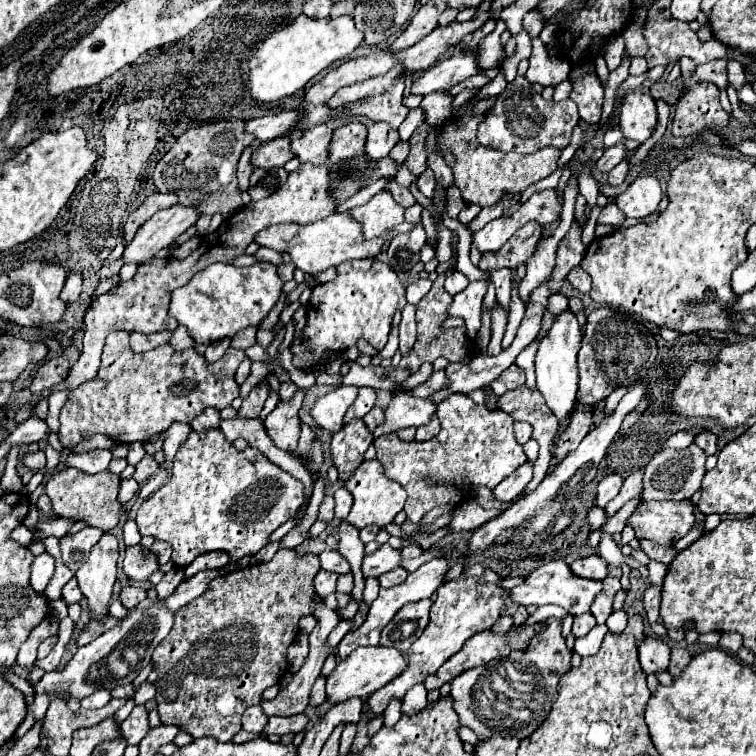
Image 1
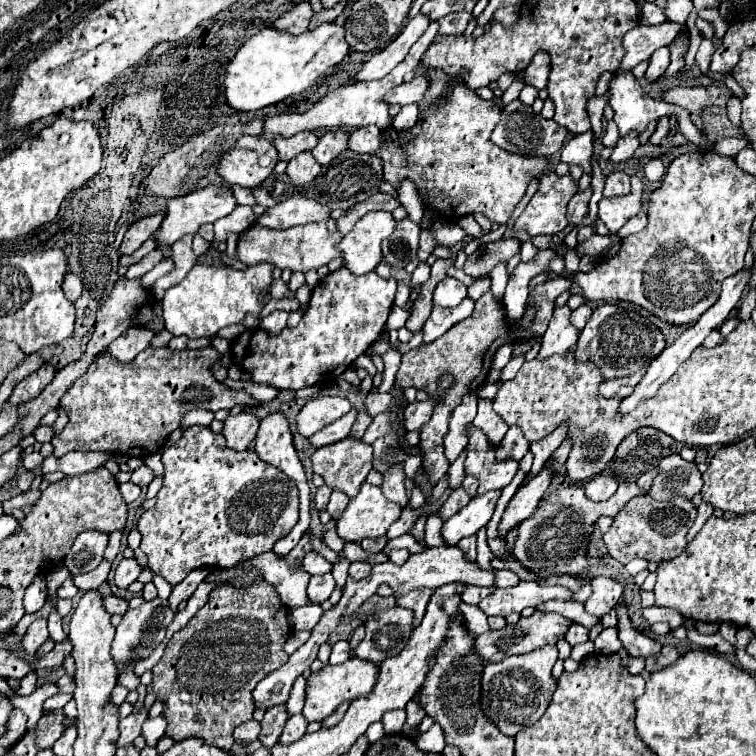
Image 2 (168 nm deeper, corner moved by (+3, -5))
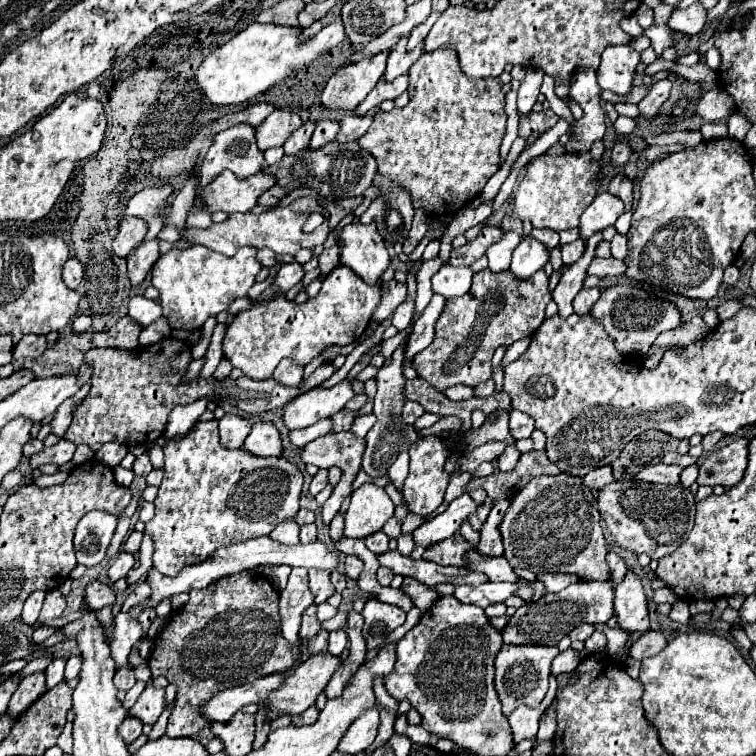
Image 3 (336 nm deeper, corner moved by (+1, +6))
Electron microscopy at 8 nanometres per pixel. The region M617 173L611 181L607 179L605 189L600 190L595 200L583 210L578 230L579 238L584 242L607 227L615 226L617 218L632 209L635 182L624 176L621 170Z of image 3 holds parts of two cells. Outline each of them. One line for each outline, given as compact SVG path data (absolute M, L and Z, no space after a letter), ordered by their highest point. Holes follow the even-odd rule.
M621 170L617 171L617 177L613 177L611 181L606 181L605 189L615 195L619 200L624 203L624 212L630 211L633 206L633 186L635 182L628 179L623 175Z
M606 189L600 190L595 200L583 210L578 225L579 238L588 241L591 236L600 233L611 225L615 226L617 218L624 212L624 203Z

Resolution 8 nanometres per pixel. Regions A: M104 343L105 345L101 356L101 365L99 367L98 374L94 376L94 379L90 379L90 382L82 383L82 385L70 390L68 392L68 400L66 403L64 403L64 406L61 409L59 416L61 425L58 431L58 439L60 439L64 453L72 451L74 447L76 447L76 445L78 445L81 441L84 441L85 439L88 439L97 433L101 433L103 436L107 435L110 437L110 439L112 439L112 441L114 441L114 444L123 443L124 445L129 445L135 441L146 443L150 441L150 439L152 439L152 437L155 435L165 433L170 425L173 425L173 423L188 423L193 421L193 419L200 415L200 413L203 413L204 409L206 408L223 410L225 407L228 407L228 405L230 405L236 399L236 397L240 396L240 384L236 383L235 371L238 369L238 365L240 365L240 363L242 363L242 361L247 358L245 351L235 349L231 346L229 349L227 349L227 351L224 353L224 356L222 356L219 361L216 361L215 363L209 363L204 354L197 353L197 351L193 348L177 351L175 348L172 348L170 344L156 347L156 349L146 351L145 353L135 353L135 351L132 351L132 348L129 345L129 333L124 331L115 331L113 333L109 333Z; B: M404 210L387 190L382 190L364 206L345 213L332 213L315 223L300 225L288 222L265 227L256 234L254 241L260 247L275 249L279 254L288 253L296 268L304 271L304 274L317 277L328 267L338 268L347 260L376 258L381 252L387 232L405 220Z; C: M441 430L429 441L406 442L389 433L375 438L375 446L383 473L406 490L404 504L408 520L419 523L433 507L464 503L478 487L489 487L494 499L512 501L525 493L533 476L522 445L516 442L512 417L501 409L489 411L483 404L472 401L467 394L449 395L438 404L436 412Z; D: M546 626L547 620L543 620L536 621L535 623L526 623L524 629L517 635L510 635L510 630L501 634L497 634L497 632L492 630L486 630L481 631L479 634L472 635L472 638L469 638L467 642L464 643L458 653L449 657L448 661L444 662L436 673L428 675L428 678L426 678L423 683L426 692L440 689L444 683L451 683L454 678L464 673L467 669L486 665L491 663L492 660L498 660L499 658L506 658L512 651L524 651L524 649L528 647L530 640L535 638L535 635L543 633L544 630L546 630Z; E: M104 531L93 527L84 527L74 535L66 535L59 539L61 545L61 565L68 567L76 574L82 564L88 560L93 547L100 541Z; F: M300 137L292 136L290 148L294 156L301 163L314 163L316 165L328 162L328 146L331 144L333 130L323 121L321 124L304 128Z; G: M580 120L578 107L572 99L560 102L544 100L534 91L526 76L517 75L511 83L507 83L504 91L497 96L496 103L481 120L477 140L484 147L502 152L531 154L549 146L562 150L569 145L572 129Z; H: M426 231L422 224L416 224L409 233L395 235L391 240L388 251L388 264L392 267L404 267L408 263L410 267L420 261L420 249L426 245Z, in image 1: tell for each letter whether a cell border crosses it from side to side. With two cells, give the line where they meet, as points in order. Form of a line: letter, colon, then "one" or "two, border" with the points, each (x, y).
A: one
B: two, border (349, 212), (350, 217), (361, 226), (362, 233), (366, 239), (384, 236)
C: two, border (526, 459), (508, 475), (490, 489)
D: one
E: one
F: one
G: one
H: one

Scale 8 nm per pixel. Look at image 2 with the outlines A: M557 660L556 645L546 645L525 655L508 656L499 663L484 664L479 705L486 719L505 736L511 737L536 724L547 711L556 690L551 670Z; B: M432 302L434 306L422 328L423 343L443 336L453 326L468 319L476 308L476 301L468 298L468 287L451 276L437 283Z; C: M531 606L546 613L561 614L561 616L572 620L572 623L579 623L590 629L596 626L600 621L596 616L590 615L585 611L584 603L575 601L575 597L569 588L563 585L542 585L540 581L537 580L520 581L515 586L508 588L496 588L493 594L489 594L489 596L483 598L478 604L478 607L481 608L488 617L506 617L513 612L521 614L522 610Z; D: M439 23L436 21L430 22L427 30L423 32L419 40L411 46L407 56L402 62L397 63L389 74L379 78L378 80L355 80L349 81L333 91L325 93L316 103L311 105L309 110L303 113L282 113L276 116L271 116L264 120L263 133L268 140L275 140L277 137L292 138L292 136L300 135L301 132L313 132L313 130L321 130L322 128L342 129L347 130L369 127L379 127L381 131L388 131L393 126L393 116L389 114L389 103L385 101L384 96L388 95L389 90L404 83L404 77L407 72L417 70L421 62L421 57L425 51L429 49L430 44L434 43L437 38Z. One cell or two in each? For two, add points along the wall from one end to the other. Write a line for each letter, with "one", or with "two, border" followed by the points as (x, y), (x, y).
A: one
B: two, border (467, 297), (458, 305), (452, 307), (434, 305)
C: two, border (574, 600), (565, 602), (552, 599), (536, 607)
D: one

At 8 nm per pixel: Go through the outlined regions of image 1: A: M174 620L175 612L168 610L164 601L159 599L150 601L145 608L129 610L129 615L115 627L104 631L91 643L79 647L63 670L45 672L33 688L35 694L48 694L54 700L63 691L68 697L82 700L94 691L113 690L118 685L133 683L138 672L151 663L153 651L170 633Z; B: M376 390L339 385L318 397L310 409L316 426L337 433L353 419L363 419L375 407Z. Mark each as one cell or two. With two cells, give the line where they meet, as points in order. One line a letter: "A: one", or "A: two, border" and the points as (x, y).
A: one
B: two, border (359, 388), (355, 398), (344, 413), (343, 424)

